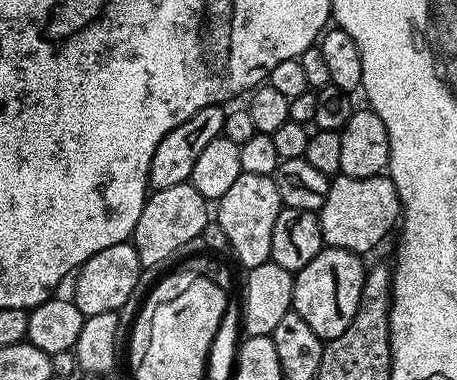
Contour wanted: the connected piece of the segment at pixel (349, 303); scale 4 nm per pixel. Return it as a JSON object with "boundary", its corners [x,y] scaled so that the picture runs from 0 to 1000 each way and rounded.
{"boundary":[[[709,647],[705,661],[667,697],[667,708],[643,716],[641,782],[637,803],[641,816],[694,876],[700,892],[735,892],[764,866],[772,834],[794,789],[794,753],[803,737],[805,705],[783,668],[755,655]]]}

